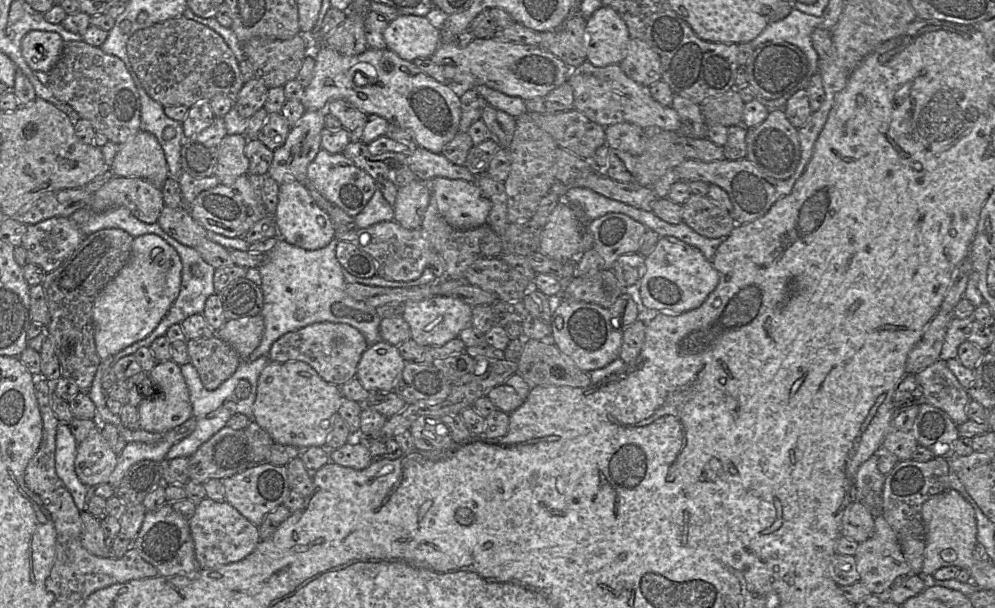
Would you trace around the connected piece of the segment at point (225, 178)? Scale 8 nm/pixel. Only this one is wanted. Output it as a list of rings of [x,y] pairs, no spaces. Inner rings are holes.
[[[227,134],[223,138],[214,173],[220,184],[231,185],[239,176],[249,173],[249,160],[244,153],[247,141],[243,134]]]

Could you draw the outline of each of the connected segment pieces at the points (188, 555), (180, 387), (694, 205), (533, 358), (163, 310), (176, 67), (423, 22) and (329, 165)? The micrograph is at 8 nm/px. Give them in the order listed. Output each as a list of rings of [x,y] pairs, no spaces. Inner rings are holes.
[[[164,504],[156,511],[147,511],[137,538],[133,541],[143,559],[153,565],[159,572],[158,576],[193,576],[200,571],[200,566],[195,557],[194,542],[191,536],[189,522],[171,504]]]
[[[172,360],[157,362],[149,373],[154,392],[138,405],[140,428],[157,434],[164,434],[192,417],[189,389],[181,372],[181,366]]]
[[[691,194],[681,206],[683,222],[696,233],[706,238],[727,237],[736,226],[732,213],[721,208],[707,195],[702,196]]]
[[[526,339],[517,361],[517,373],[523,377],[531,388],[545,385],[586,387],[591,384],[589,374],[579,369],[550,340]]]
[[[155,234],[134,238],[129,261],[94,302],[94,337],[101,360],[144,339],[158,326],[179,295],[181,275],[181,258],[163,238]]]
[[[183,16],[168,19],[134,33],[127,41],[127,55],[145,92],[163,107],[191,107],[199,101],[209,101],[222,94],[234,102],[244,81],[234,53],[225,40],[211,28]]]
[[[401,14],[388,22],[382,35],[387,49],[411,62],[417,58],[430,58],[441,42],[441,32],[434,19],[409,14]]]
[[[322,148],[307,167],[306,181],[351,217],[356,217],[365,208],[376,190],[376,181],[370,174],[357,167],[343,153],[330,153]]]

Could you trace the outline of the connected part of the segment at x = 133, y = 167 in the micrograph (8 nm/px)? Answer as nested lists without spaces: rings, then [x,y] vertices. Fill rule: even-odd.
[[[142,130],[121,145],[109,168],[114,176],[142,178],[161,190],[168,179],[168,165],[160,143],[153,134]]]

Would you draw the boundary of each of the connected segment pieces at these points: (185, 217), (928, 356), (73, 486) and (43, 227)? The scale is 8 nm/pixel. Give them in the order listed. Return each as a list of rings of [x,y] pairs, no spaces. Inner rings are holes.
[[[164,206],[157,223],[169,236],[191,248],[195,248],[200,241],[207,238],[206,229],[194,220],[189,208],[184,206]]]
[[[940,312],[926,327],[919,342],[911,349],[906,360],[906,374],[917,374],[940,357],[946,331],[953,313]]]
[[[59,423],[56,436],[55,468],[58,477],[63,481],[73,497],[77,508],[87,511],[88,486],[85,486],[75,472],[77,443],[67,424]]]
[[[55,217],[28,225],[22,247],[30,263],[39,265],[46,273],[57,269],[85,239],[79,226],[70,217]]]

